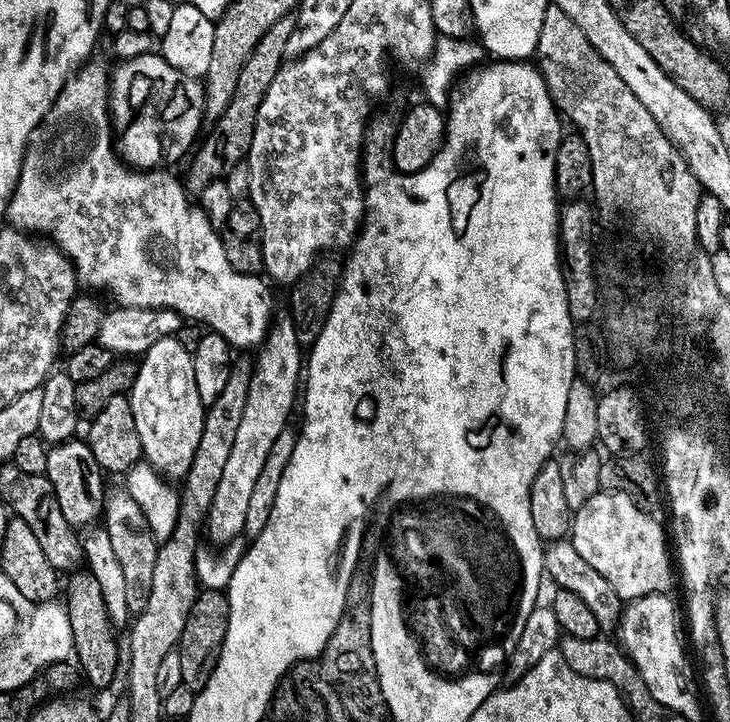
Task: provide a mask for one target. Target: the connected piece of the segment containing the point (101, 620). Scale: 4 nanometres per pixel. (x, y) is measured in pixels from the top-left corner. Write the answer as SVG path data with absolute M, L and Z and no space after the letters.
M77 570L66 580L66 607L72 630L72 650L79 671L96 688L108 688L116 676L116 667L122 664L122 644L116 641L117 629L106 610L106 598L102 598L102 586L91 570Z

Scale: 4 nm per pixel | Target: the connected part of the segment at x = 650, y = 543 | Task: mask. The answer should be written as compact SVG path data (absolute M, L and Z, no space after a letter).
M598 491L594 494L594 498L590 498L590 502L575 509L570 533L574 550L578 550L583 560L590 562L590 566L594 566L594 570L598 570L598 574L602 574L602 578L606 578L606 582L614 586L614 594L618 594L621 601L631 602L643 596L667 593L668 587L672 584L674 564L670 559L670 544L666 539L665 525L663 528L655 520L656 518L651 512L643 512L632 497L621 492Z

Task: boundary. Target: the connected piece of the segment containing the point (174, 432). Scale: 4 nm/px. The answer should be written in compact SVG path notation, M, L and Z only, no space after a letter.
M174 338L154 342L154 346L150 346L150 350L145 352L142 359L139 361L136 370L136 381L134 382L134 386L130 393L132 409L134 410L134 426L138 426L138 438L144 447L143 459L151 464L152 467L165 478L172 478L171 476L182 478L188 473L190 470L190 462L194 462L194 450L198 450L198 438L202 438L202 426L204 425L206 405L202 402L202 398L198 398L198 386L194 382L194 366L192 365L192 358L193 353L187 352Z

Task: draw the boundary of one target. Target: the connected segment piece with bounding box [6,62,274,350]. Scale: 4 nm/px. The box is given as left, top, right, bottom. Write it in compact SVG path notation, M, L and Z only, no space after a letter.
M85 62L81 64L79 68L75 69L75 71L73 71L72 75L68 77L67 82L64 84L63 90L61 90L61 92L59 92L59 94L56 96L56 101L50 106L48 113L41 118L40 125L38 125L37 128L33 130L32 136L28 140L28 149L24 152L24 161L20 167L16 188L12 192L12 196L8 199L8 211L6 213L6 219L8 219L7 223L11 225L11 227L19 228L22 232L27 232L29 234L39 234L41 237L47 238L49 241L51 241L51 243L55 244L56 247L59 248L69 260L71 260L73 268L76 269L77 281L79 281L83 287L85 284L85 286L88 287L85 289L91 290L93 293L101 294L100 292L105 292L106 295L112 296L111 303L113 305L119 306L121 308L125 308L126 306L142 306L143 308L169 308L170 310L177 312L178 315L180 315L185 321L195 322L201 326L207 326L209 329L211 329L211 331L214 331L219 334L219 336L226 338L228 344L233 349L259 349L266 340L269 328L272 327L274 321L274 311L272 312L272 292L270 289L268 289L269 281L267 279L261 278L260 276L242 274L238 270L232 268L230 262L228 261L228 250L225 241L220 241L221 233L212 227L212 224L208 220L208 216L202 207L194 206L194 208L192 208L191 202L188 201L188 199L190 199L190 193L186 187L185 181L181 179L181 177L179 180L179 178L176 177L174 173L172 173L172 170L133 170L127 163L122 162L121 157L118 155L117 149L114 147L114 136L112 140L112 120L110 117L108 117L108 100L110 104L110 72L107 67L104 69L102 65L92 63L93 62Z

